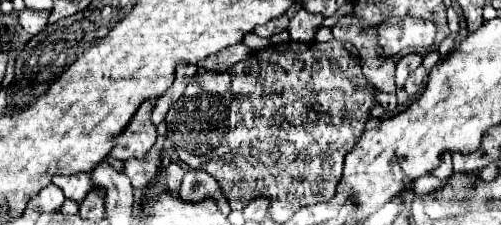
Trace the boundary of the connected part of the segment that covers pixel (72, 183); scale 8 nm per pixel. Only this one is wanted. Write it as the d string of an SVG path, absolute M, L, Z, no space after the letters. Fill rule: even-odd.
M54 175L52 179L54 185L58 185L68 199L84 201L86 193L94 187L90 177L66 177L66 175Z

